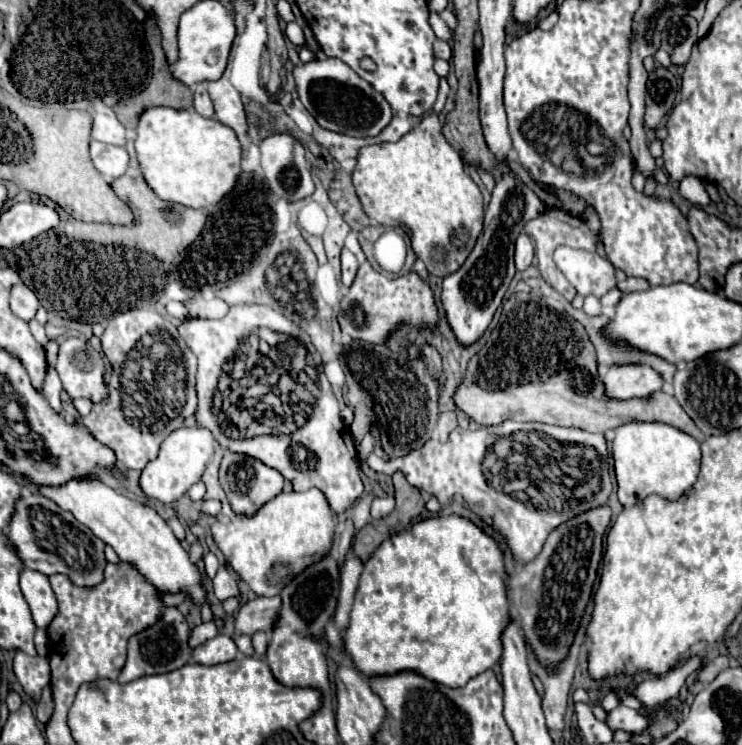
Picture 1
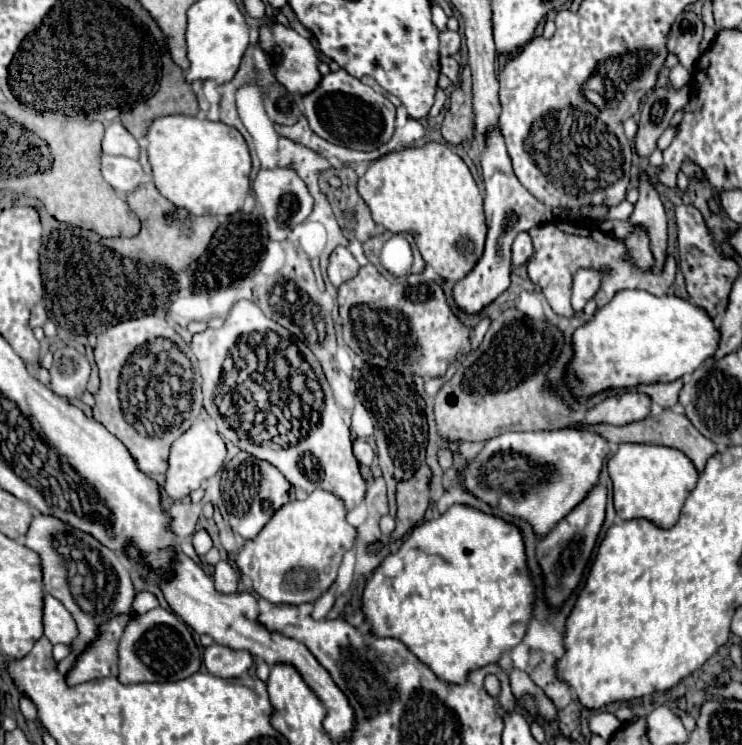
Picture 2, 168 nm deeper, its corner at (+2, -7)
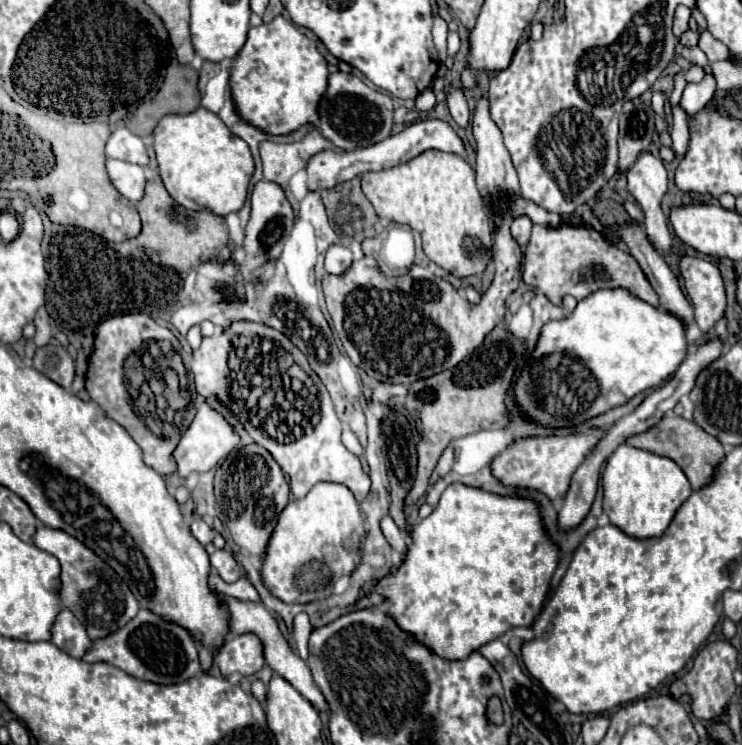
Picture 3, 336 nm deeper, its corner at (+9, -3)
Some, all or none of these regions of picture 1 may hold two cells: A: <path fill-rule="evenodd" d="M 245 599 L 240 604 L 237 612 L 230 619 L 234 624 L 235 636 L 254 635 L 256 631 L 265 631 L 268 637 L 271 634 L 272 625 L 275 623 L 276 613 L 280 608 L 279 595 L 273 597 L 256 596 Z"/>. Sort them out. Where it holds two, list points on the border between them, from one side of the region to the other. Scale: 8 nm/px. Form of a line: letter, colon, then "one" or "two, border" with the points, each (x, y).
A: one

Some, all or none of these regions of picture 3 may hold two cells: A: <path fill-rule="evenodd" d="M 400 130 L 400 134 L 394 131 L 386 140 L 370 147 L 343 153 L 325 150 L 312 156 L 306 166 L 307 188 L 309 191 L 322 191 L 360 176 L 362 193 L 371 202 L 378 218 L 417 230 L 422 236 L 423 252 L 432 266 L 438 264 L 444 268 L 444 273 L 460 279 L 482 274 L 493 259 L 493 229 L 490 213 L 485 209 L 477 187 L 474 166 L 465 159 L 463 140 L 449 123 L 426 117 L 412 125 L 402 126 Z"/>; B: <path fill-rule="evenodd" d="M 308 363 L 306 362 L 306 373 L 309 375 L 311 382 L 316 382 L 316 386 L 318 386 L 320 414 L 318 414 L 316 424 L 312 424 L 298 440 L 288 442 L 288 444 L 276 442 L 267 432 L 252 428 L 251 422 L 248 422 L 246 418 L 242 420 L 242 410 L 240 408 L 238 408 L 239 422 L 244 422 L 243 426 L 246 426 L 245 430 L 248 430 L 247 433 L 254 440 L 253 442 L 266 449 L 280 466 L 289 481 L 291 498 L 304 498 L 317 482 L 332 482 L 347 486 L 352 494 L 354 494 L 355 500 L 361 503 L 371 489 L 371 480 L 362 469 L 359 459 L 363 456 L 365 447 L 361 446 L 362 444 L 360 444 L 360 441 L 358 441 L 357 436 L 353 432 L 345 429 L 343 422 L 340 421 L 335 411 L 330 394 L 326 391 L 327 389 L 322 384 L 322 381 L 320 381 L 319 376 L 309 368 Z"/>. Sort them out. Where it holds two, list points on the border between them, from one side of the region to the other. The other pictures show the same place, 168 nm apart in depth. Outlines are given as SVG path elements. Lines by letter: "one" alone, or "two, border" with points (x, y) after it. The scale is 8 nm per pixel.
A: two, border (464, 157), (450, 151), (430, 148), (405, 162), (383, 169), (364, 171), (359, 175)
B: two, border (344, 428), (341, 432), (341, 442), (359, 457)

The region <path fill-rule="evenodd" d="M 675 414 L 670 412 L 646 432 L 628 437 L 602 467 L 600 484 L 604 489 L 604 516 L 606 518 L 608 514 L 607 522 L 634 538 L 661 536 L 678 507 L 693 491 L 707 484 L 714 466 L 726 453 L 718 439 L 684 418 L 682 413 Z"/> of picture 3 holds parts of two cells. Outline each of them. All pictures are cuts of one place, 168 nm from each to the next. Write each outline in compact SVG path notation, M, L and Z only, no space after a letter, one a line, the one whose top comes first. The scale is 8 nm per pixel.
M670 412L663 416L657 424L654 424L654 427L646 432L628 437L625 444L674 460L688 477L692 491L696 491L710 480L714 466L724 458L726 448L718 439L714 439L714 436L699 428L695 422L684 418L682 413L679 413L679 416L674 416L675 414L676 412Z
M625 443L616 447L613 454L606 459L601 471L600 484L604 489L603 513L605 518L608 514L607 522L618 526L620 530L626 532L629 536L640 539L661 536L674 519L678 507L693 492L688 477L674 460Z

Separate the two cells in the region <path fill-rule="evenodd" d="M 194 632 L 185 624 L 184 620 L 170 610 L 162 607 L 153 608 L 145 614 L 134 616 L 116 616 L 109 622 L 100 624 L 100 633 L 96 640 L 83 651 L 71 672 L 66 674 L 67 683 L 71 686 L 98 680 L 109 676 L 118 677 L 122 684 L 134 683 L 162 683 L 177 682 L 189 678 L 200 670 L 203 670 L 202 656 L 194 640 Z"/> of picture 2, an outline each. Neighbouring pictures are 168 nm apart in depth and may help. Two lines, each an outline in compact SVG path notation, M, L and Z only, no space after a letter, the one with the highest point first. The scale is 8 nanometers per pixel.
M162 607L132 616L117 646L119 682L177 682L203 670L201 652L193 633L183 619Z
M116 616L100 624L96 640L83 651L71 672L66 674L71 686L109 676L118 677L117 646L132 616Z

